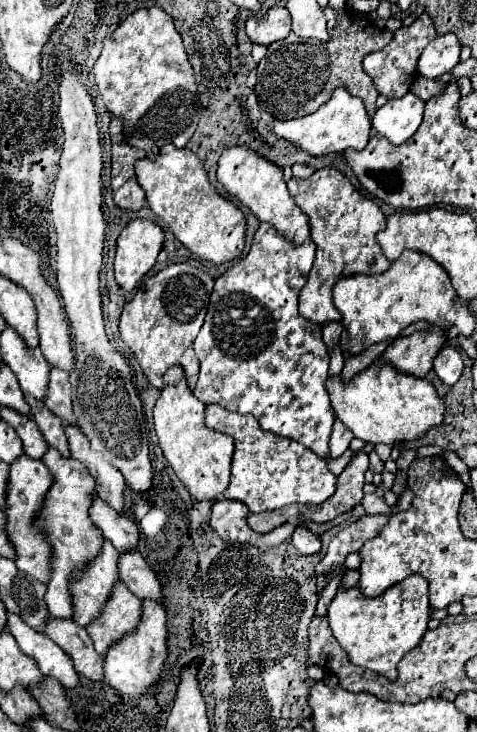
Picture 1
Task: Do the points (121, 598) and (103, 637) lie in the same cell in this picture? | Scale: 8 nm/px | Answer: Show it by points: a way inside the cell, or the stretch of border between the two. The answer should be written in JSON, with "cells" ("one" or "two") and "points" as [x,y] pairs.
{"cells":"one","points":[[113,618]]}

